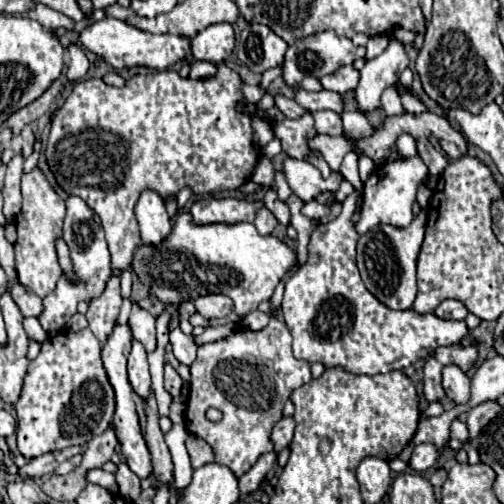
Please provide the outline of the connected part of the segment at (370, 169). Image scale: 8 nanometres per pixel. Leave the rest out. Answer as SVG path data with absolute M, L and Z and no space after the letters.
M362 156L359 159L358 166L359 166L360 179L364 184L364 182L368 179L368 177L374 172L376 167L373 161L367 156Z

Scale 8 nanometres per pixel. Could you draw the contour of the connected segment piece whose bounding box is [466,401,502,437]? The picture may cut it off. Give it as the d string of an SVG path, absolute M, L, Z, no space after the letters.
M484 401L484 403L476 405L466 417L470 437L476 437L482 431L482 427L488 425L500 411L502 411L502 407L496 401Z

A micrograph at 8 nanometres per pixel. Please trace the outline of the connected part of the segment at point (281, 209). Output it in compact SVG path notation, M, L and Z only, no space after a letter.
M269 189L264 196L265 206L275 215L278 222L284 226L290 224L290 210L286 203L282 202L275 190Z

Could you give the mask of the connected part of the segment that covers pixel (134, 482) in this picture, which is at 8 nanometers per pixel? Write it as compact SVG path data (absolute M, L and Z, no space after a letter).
M126 463L118 465L118 473L116 473L116 481L120 485L120 495L126 499L136 499L140 495L140 477L136 473L130 471L130 467Z

